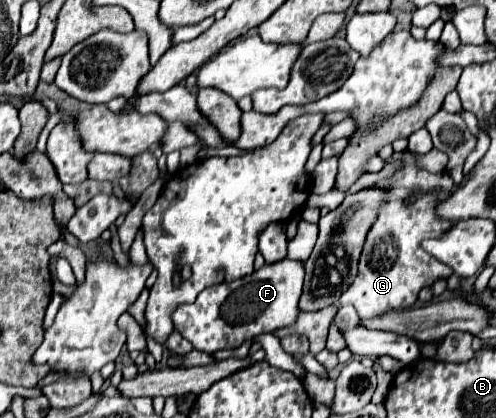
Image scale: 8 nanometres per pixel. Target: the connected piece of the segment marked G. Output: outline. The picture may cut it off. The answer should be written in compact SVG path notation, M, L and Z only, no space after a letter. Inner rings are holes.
M410 151L394 153L384 161L384 165L396 161L400 161L396 173L376 183L378 189L386 189L386 197L380 205L374 225L370 227L370 233L366 235L358 261L358 275L348 291L340 297L340 305L354 305L360 319L376 317L394 309L408 309L418 299L422 287L452 275L452 269L442 261L436 261L430 253L422 251L420 243L430 237L440 237L446 229L450 229L450 225L454 225L454 221L446 221L436 215L436 205L452 195L454 181L446 171L430 173L418 167ZM416 193L420 193L420 197L416 197L412 203L406 203L408 197Z

